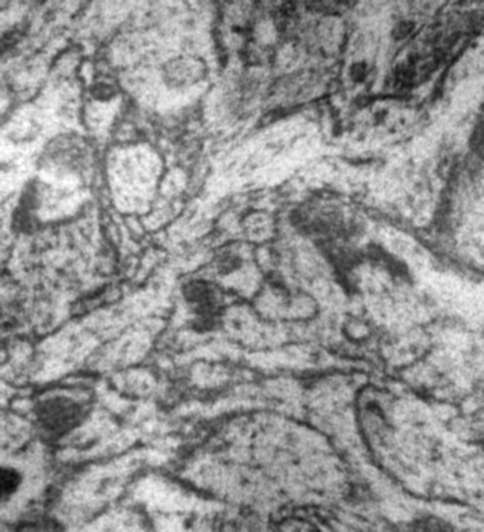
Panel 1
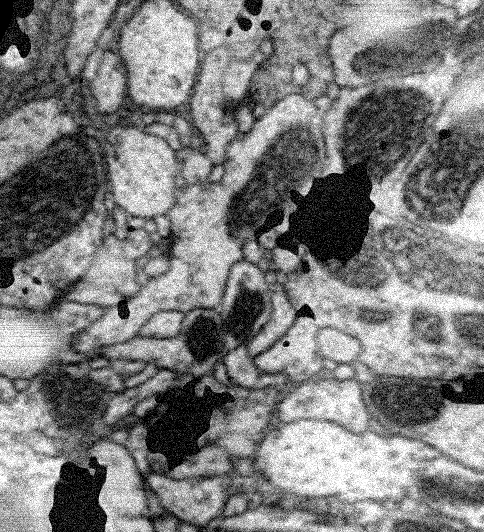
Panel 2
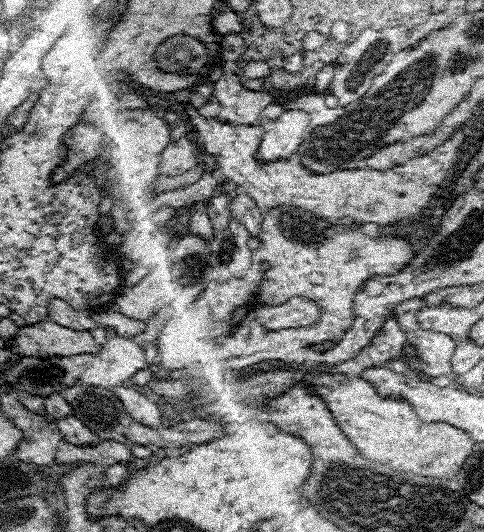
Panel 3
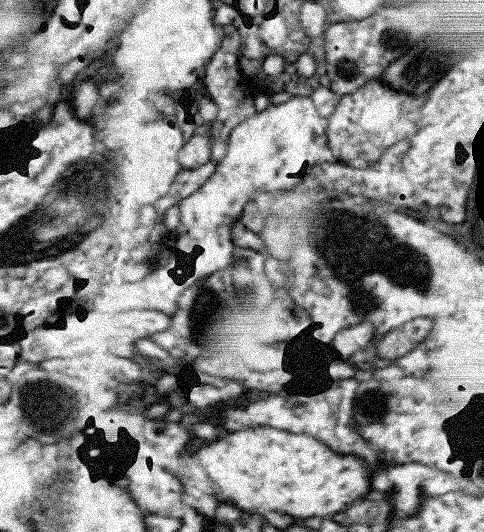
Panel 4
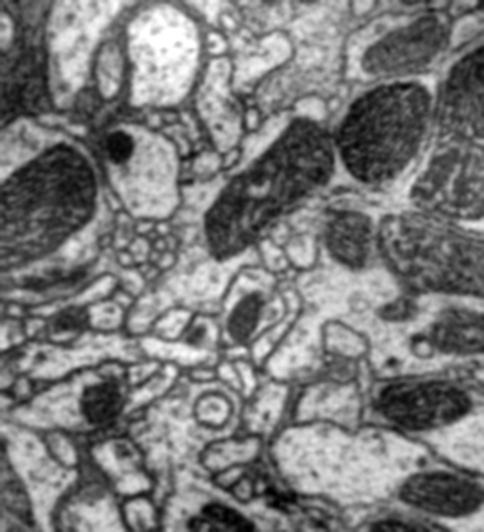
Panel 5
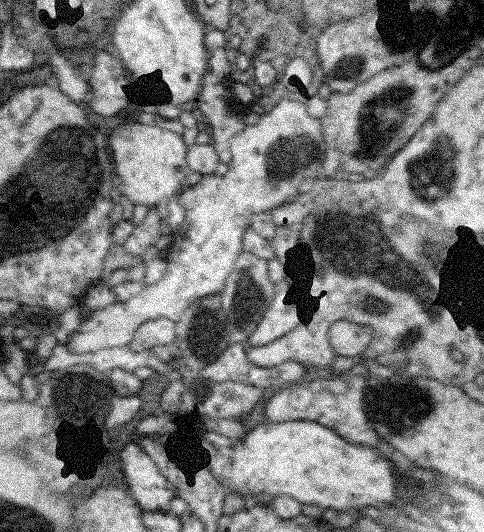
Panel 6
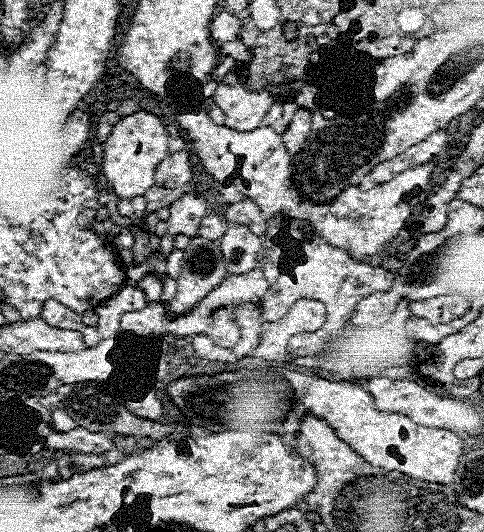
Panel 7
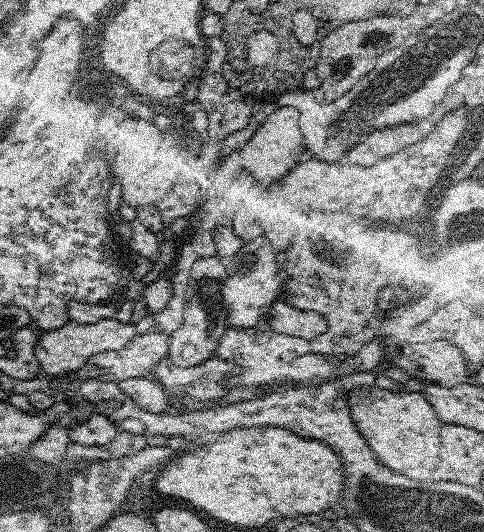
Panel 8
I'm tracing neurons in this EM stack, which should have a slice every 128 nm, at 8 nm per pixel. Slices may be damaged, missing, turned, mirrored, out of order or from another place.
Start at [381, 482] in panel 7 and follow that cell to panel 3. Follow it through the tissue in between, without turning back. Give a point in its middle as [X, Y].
[397, 514]

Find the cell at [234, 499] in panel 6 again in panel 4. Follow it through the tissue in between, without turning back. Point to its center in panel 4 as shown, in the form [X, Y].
[227, 514]

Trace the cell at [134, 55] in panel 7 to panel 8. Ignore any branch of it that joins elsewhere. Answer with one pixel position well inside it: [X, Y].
[159, 8]

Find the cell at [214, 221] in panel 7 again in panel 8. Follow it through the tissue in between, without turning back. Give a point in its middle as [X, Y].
[246, 222]

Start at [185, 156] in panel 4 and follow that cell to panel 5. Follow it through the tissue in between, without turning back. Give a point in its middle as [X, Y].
[207, 164]

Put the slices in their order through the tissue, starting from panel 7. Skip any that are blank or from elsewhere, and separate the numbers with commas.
7, 3, 8, 1, 4, 6, 2, 5

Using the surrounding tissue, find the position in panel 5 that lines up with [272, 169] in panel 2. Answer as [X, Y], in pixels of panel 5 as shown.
[277, 164]

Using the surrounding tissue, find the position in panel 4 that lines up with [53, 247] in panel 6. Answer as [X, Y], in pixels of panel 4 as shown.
[47, 266]

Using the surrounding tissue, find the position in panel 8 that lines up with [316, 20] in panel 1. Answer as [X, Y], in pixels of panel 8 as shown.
[288, 5]

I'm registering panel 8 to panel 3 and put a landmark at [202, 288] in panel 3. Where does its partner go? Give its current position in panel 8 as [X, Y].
[225, 296]

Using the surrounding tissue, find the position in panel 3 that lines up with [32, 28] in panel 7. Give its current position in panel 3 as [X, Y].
[27, 44]

